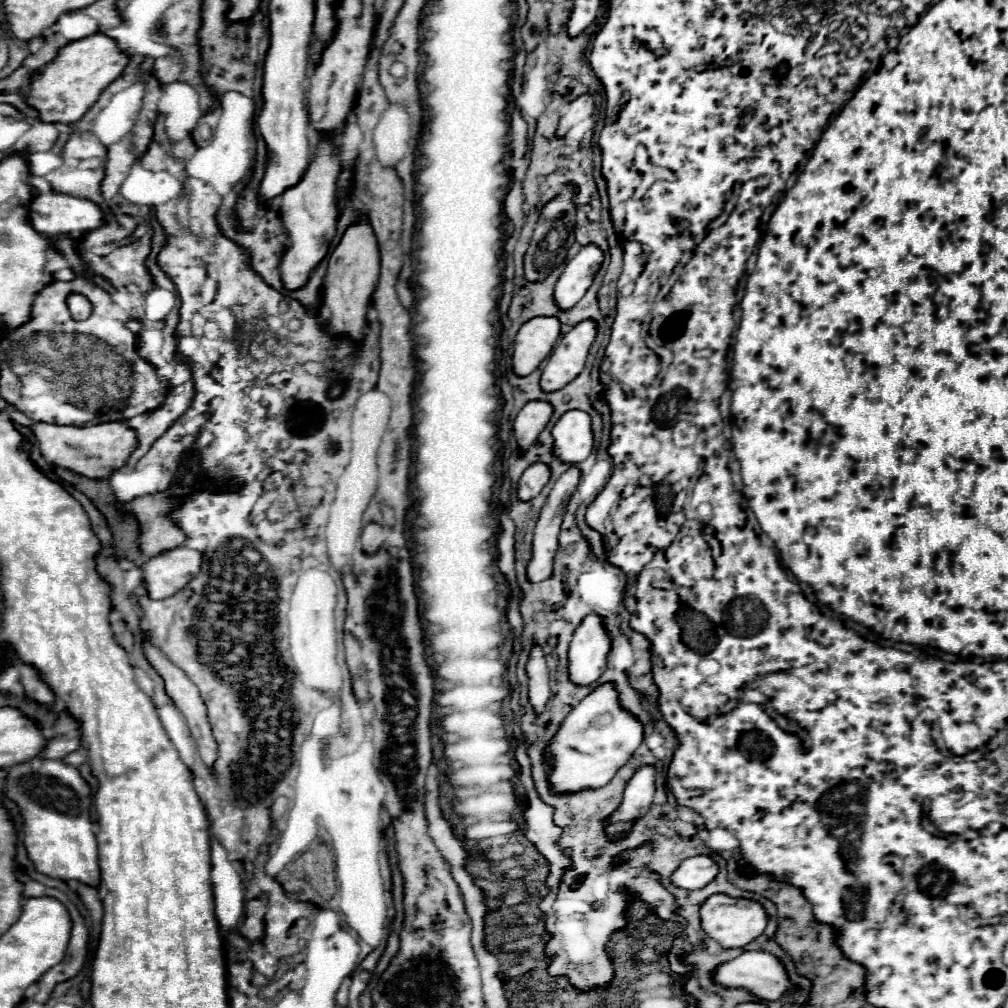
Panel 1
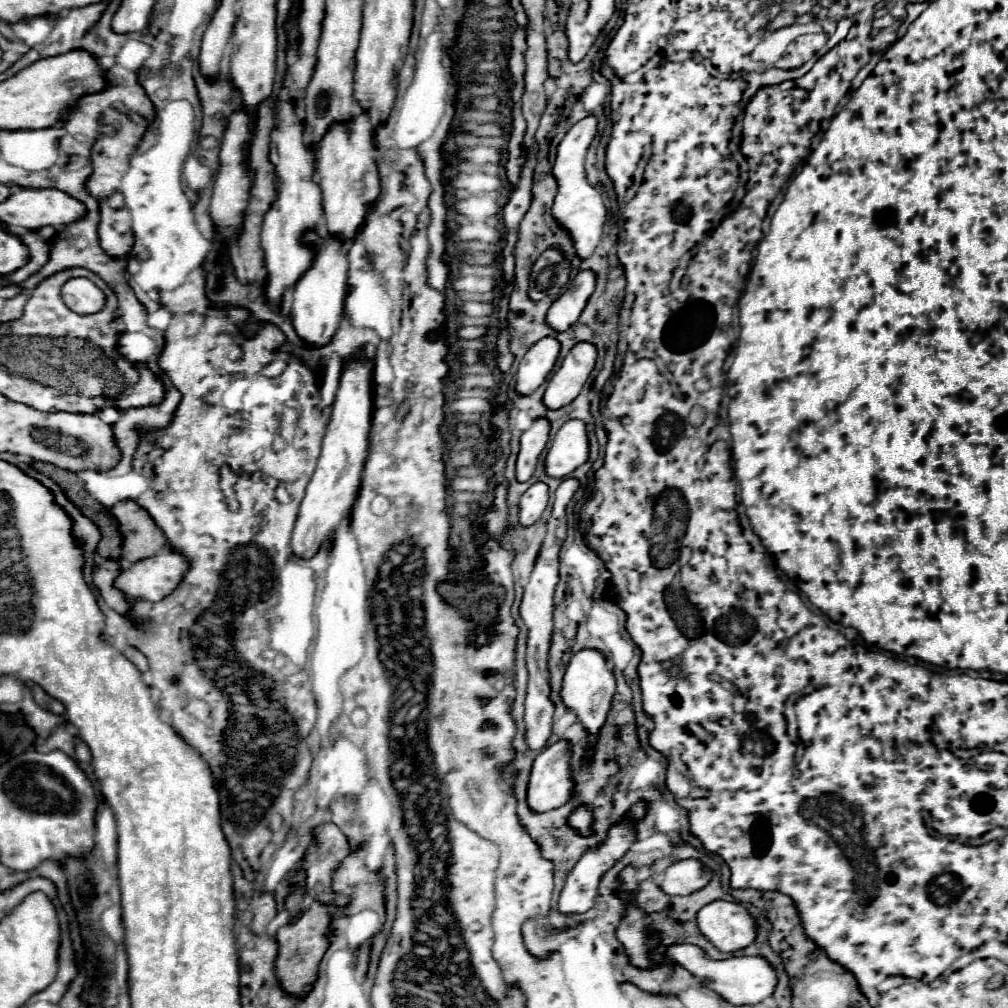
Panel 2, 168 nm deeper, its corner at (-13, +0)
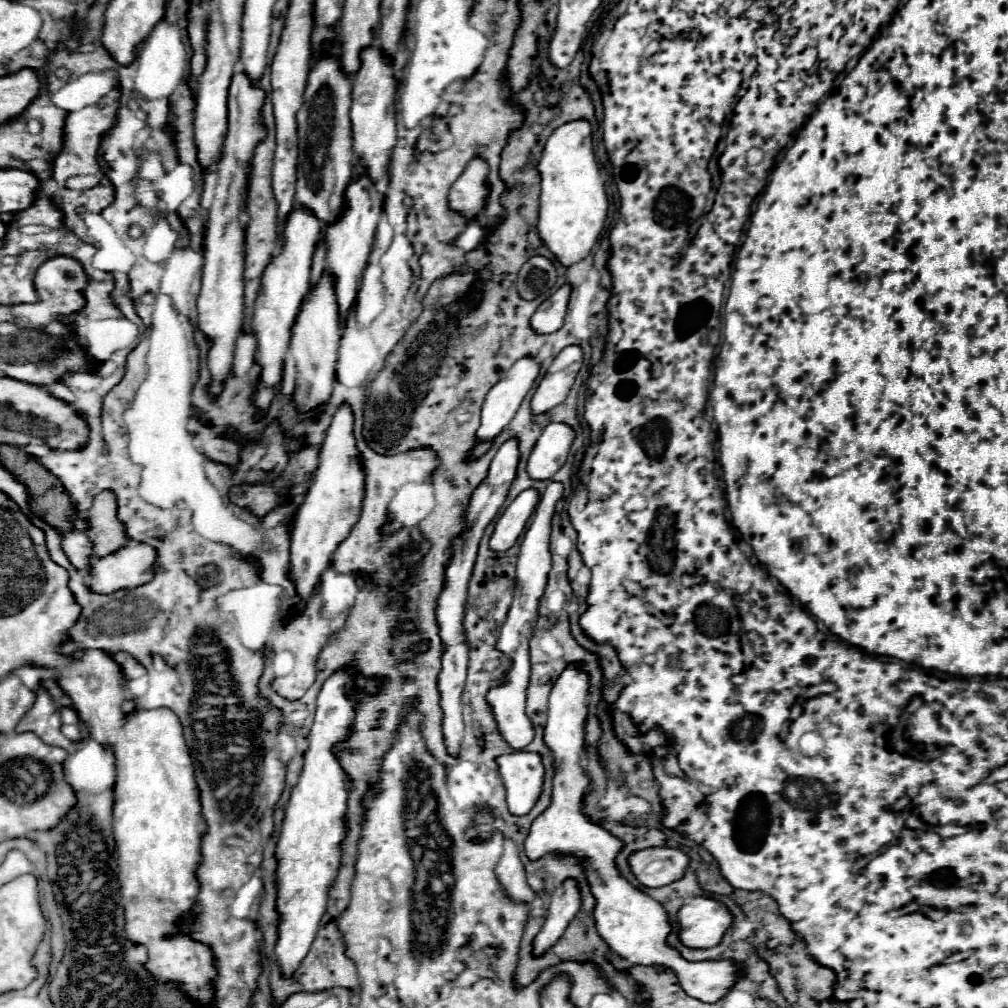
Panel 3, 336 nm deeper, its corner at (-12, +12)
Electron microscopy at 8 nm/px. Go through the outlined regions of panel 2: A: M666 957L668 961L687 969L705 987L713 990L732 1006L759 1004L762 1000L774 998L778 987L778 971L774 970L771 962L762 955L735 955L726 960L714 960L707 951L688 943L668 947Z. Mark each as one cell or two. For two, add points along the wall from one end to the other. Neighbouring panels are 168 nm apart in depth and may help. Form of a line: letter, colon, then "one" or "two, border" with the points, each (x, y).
A: one

